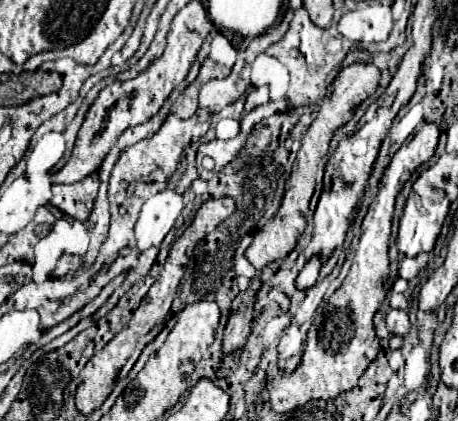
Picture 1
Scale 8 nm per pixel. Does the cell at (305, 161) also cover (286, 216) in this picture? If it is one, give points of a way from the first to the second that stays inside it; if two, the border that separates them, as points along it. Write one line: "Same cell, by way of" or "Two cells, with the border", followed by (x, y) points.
Same cell, by way of (299, 189)

